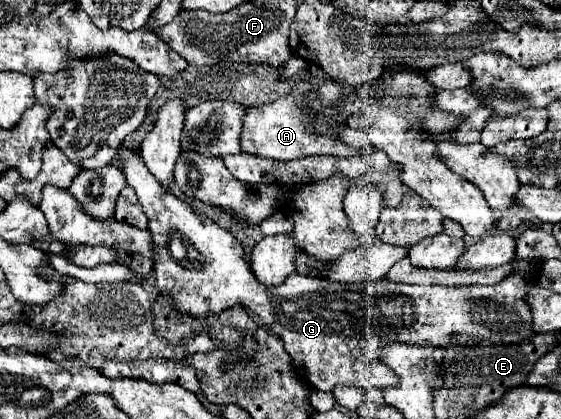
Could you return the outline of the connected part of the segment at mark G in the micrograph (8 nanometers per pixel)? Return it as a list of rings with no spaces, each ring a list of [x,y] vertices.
[[[129,149],[119,151],[125,167],[127,185],[135,189],[145,215],[149,217],[149,233],[153,237],[153,273],[159,293],[169,293],[173,297],[173,307],[177,311],[191,313],[195,317],[219,315],[221,311],[233,305],[249,307],[273,333],[277,333],[285,345],[285,351],[291,355],[291,363],[299,377],[309,383],[313,389],[331,391],[335,385],[353,385],[353,387],[395,387],[399,385],[395,373],[381,363],[381,349],[389,343],[409,343],[409,345],[435,345],[445,347],[453,333],[463,333],[469,337],[483,337],[495,343],[499,341],[523,341],[533,335],[531,313],[525,303],[525,293],[539,285],[539,267],[531,261],[523,261],[521,269],[527,273],[513,273],[493,287],[471,285],[471,287],[441,287],[441,285],[405,285],[391,283],[381,279],[377,283],[333,283],[321,277],[303,277],[289,275],[287,281],[279,287],[265,289],[253,275],[241,243],[231,237],[229,231],[215,225],[199,209],[191,207],[187,201],[177,199],[173,193],[163,193],[161,183],[143,169],[139,155]]]

